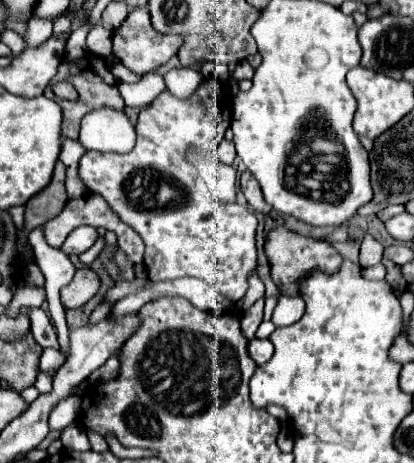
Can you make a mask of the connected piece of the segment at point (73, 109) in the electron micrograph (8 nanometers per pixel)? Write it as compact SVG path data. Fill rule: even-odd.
M86 52L80 60L74 60L74 62L70 62L70 60L66 60L66 56L62 56L62 62L60 62L60 66L58 66L58 72L56 72L56 76L50 80L50 84L46 86L44 96L56 100L56 102L62 106L62 110L64 110L62 136L64 136L64 138L72 138L72 140L78 140L82 116L88 114L90 110L98 110L98 108L102 108L102 106L124 108L124 100L122 100L122 96L120 96L120 92L118 92L118 82L116 82L116 78L114 78L112 72L110 72L108 62L106 62L104 58L92 54L92 52ZM62 80L68 80L68 82L74 84L74 88L76 88L76 92L78 92L78 100L74 100L74 102L70 102L70 100L60 100L60 98L56 98L56 96L52 94L52 84L62 82Z

